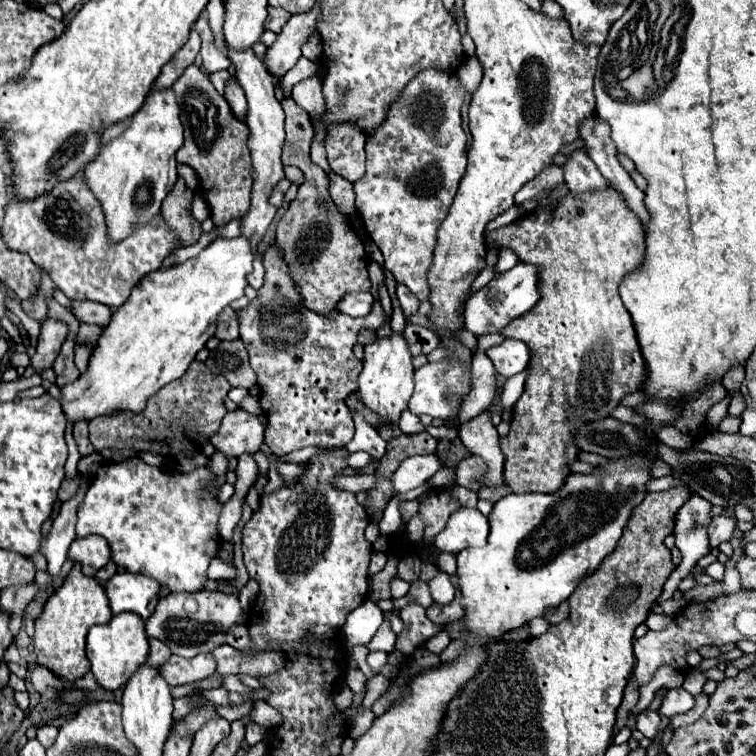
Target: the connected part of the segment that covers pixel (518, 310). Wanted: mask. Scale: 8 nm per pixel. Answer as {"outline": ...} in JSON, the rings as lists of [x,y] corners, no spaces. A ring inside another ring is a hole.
{"outline":[[[518,263],[514,269],[502,275],[494,275],[488,285],[484,285],[476,295],[470,295],[464,309],[464,329],[468,329],[472,335],[480,337],[486,333],[496,333],[502,327],[506,327],[512,319],[524,315],[524,311],[530,311],[536,301],[540,299],[538,291],[538,267]]]}

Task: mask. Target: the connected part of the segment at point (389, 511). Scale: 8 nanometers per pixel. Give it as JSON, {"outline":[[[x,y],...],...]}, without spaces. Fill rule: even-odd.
{"outline":[[[423,486],[413,490],[404,494],[397,494],[397,497],[394,497],[394,499],[388,503],[388,507],[386,507],[386,511],[384,511],[384,517],[382,517],[382,521],[378,523],[378,527],[380,527],[380,533],[382,533],[382,535],[392,535],[392,533],[396,533],[396,531],[398,531],[398,527],[400,527],[400,523],[402,523],[400,513],[398,513],[398,503],[405,500],[415,499],[426,491]],[[413,490],[416,490],[417,492],[415,493],[417,494],[413,494]]]}

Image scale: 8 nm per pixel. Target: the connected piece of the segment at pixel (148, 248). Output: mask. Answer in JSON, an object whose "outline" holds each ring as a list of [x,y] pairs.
{"outline":[[[82,175],[58,183],[50,193],[32,201],[18,201],[12,197],[6,205],[2,237],[12,251],[26,253],[38,267],[42,267],[68,299],[88,299],[104,303],[110,309],[120,307],[134,285],[144,275],[156,271],[176,247],[176,237],[162,215],[154,217],[144,227],[136,227],[134,235],[124,241],[108,245],[104,213]]]}

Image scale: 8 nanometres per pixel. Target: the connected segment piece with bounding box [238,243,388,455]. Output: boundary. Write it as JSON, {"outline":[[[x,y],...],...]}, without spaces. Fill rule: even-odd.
{"outline":[[[272,243],[264,251],[264,269],[266,277],[264,285],[258,289],[258,297],[246,309],[238,311],[240,339],[246,345],[250,365],[258,377],[258,401],[270,423],[270,427],[264,433],[264,441],[268,441],[268,447],[276,455],[292,453],[310,445],[328,449],[342,447],[350,443],[354,437],[354,421],[350,411],[346,411],[344,399],[356,389],[356,377],[362,371],[362,363],[354,357],[352,347],[360,329],[380,329],[388,321],[388,317],[384,315],[384,309],[378,299],[372,303],[370,315],[358,319],[342,313],[316,315],[316,311],[308,311],[300,303],[300,291],[296,291],[296,283],[288,279],[288,265],[284,263],[284,255],[280,255],[280,247],[276,247],[276,243]]]}

